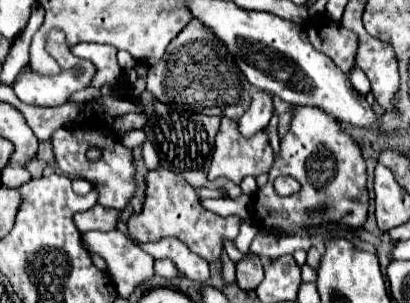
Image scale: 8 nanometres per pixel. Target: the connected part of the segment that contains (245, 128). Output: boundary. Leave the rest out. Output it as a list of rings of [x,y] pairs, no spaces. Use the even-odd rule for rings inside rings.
[[[255,91],[253,93],[253,103],[251,103],[249,111],[243,117],[237,119],[239,133],[245,135],[245,137],[251,137],[251,135],[259,133],[261,129],[265,129],[269,119],[271,119],[271,111],[273,111],[271,93]]]

